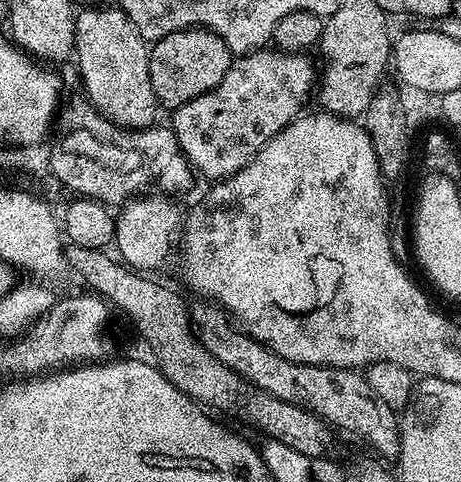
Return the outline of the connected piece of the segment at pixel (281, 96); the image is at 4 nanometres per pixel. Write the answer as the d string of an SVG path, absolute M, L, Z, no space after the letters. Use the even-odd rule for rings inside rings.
M276 48L253 50L234 57L227 68L227 76L211 92L187 100L187 104L172 111L171 129L179 140L179 148L187 156L190 166L208 180L220 180L242 170L250 160L287 124L291 124L306 109L305 101L311 98L319 70L308 53L285 53Z

